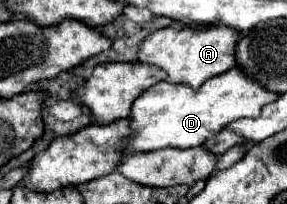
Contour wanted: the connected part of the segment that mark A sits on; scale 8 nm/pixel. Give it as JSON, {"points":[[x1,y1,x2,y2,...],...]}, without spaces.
{"points":[[220,25,200,27,200,29,184,27,180,31,166,27,166,29,158,29,150,33,142,41,138,49,138,61,166,71,168,83,186,83,190,87,200,87,206,79,226,73,228,69,236,65,234,47,238,39,240,39,240,33,236,33,234,29,220,29]]}

